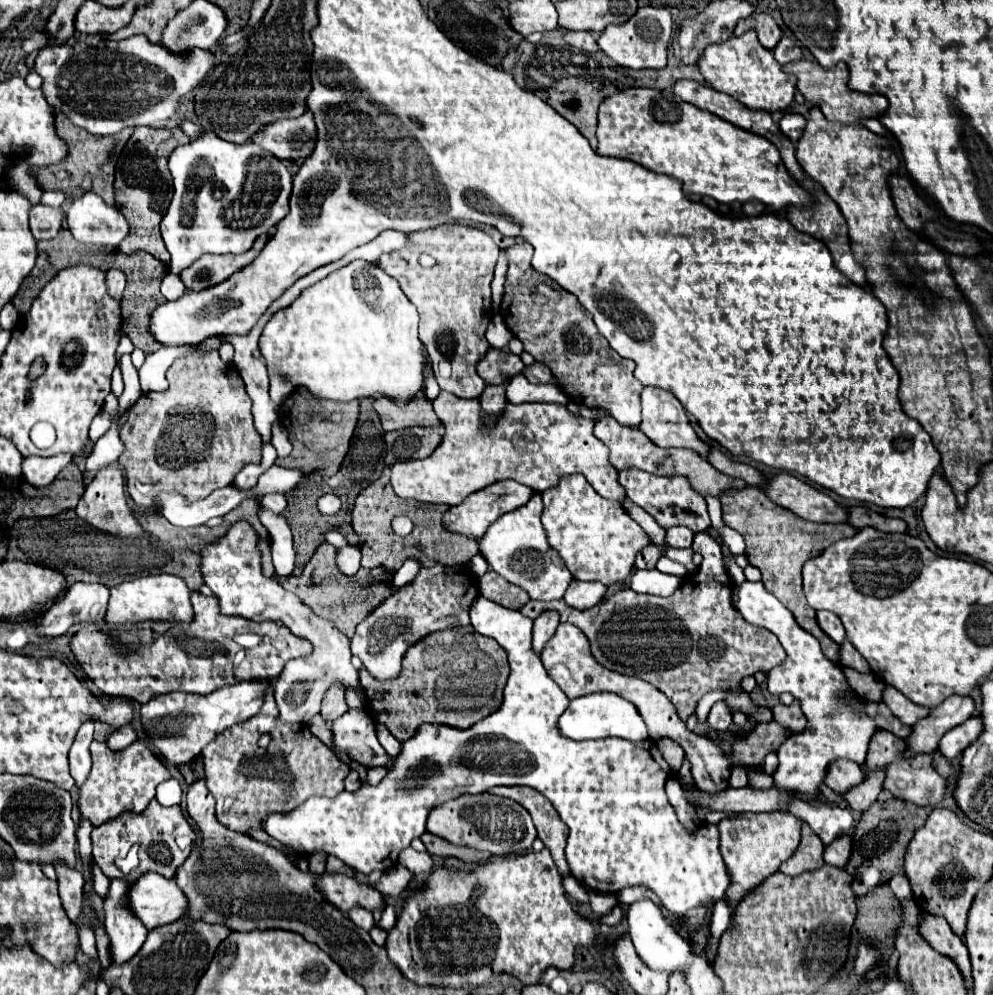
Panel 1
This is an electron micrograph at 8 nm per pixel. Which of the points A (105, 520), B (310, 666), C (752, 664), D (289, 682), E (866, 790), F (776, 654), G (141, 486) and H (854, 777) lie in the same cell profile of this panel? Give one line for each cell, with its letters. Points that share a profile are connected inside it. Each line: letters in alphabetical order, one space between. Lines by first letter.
A
B D
C F
E
G
H

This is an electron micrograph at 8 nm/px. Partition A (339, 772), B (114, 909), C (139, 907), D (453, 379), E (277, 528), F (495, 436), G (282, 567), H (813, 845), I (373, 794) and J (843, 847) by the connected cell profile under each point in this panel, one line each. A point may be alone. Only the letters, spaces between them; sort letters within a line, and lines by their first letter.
A
B
C
D
E G
F
H
I
J

